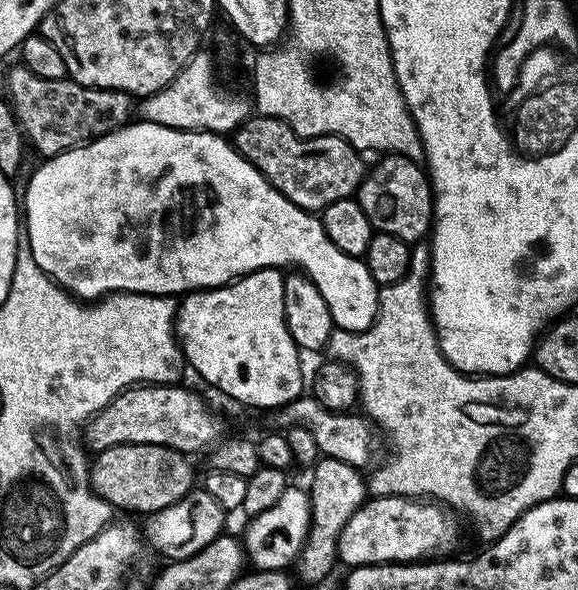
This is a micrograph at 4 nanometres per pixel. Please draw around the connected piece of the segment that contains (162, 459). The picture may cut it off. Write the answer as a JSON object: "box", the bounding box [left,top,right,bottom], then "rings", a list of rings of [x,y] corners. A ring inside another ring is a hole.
{"box":[90,443,195,517],"rings":[[[129,443],[128,445],[112,445],[108,449],[99,451],[93,456],[90,465],[90,487],[105,501],[105,503],[110,504],[111,507],[117,509],[119,512],[134,513],[130,511],[139,511],[139,513],[142,514],[142,517],[149,517],[160,509],[168,509],[168,505],[176,505],[176,501],[180,501],[180,499],[188,494],[189,491],[195,490],[194,467],[186,459],[189,458],[187,458],[183,452],[172,449],[171,447],[165,447],[164,445],[136,445],[135,443]]]}

